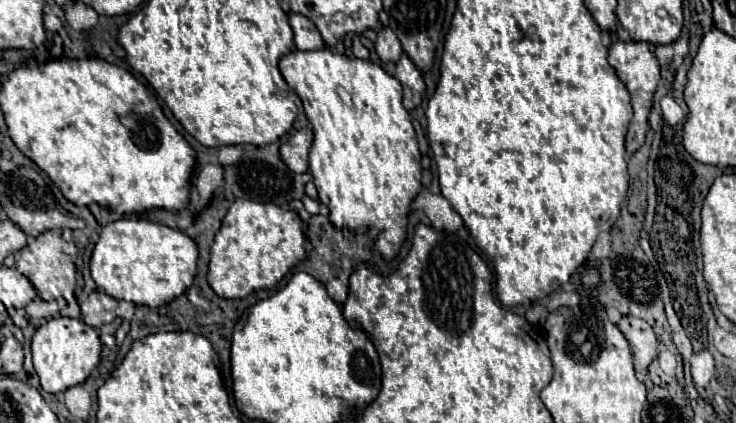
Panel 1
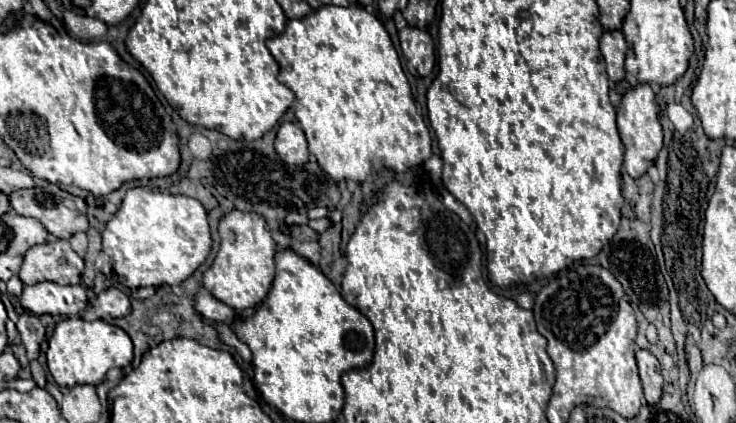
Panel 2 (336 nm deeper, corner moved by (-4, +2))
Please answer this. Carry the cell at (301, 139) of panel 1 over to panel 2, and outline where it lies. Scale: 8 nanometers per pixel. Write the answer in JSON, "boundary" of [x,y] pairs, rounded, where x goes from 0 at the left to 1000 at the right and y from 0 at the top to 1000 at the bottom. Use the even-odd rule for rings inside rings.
{"boundary":[[[383,288],[375,317],[375,359],[391,388],[416,388],[418,336],[410,303],[397,288]]]}

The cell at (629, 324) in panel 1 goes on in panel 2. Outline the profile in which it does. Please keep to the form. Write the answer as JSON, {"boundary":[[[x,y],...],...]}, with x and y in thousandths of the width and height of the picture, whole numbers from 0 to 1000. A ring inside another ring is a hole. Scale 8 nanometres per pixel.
{"boundary":[[[864,823],[864,856],[867,856],[867,870],[870,870],[875,941],[883,960],[889,960],[899,941],[902,898],[899,898],[899,884],[897,884],[897,861],[894,861],[891,842],[886,842],[880,827],[872,827],[872,823]]]}

